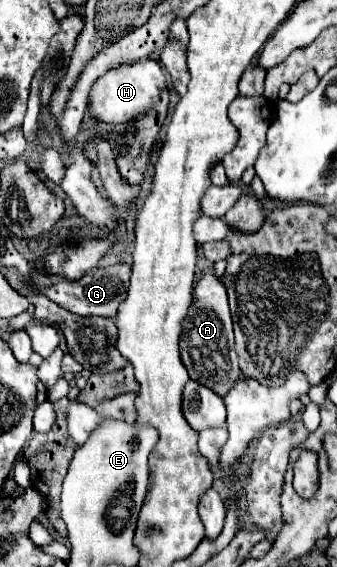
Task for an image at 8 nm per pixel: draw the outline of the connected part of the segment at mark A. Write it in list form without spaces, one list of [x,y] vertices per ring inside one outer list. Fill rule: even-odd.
[[[204,275],[194,287],[194,301],[190,305],[188,317],[184,319],[180,337],[180,353],[190,379],[212,389],[220,397],[226,397],[228,389],[232,389],[232,385],[240,379],[228,297],[222,281],[216,275]]]

